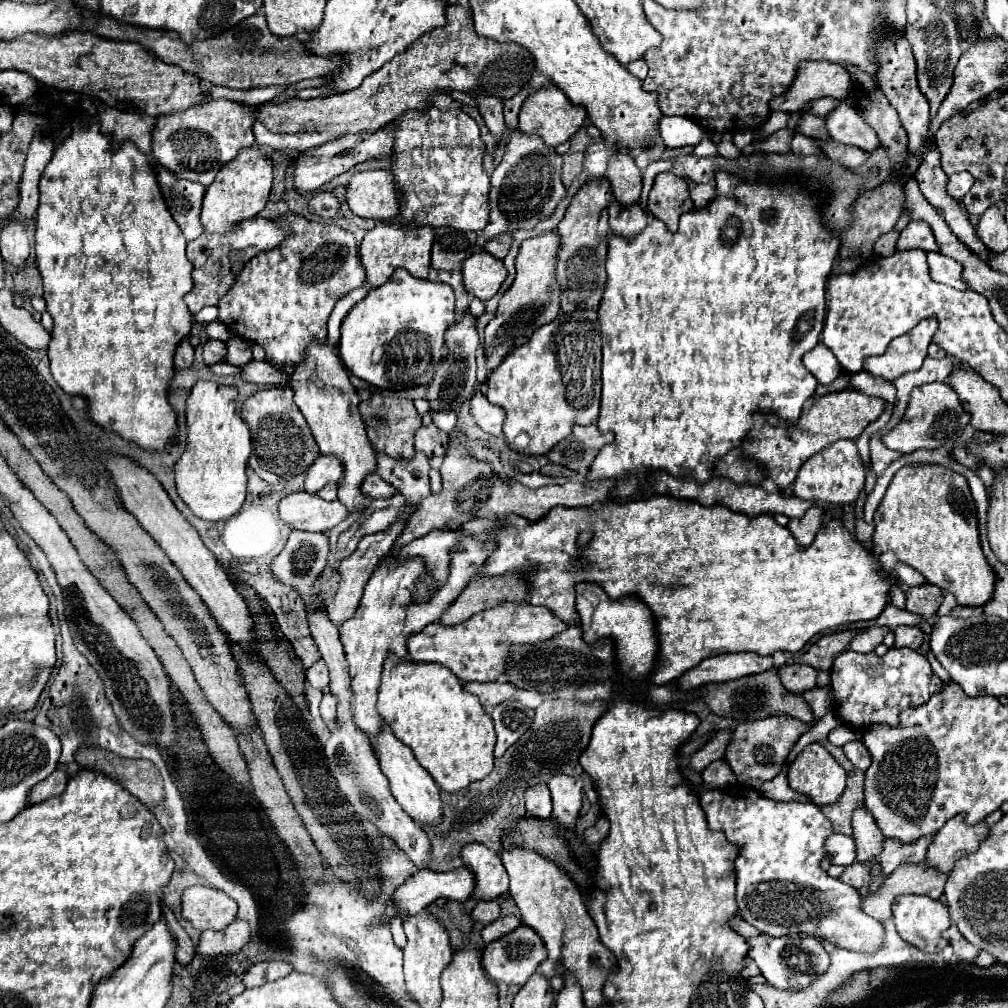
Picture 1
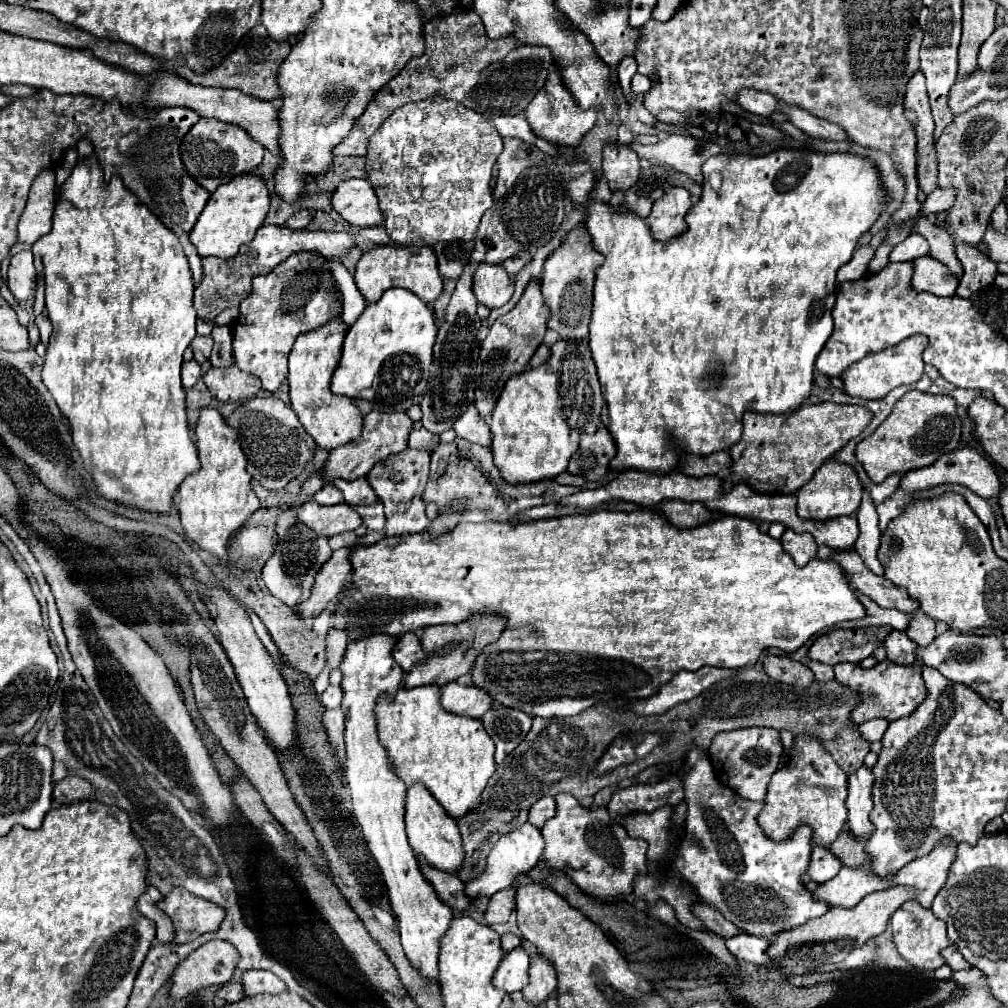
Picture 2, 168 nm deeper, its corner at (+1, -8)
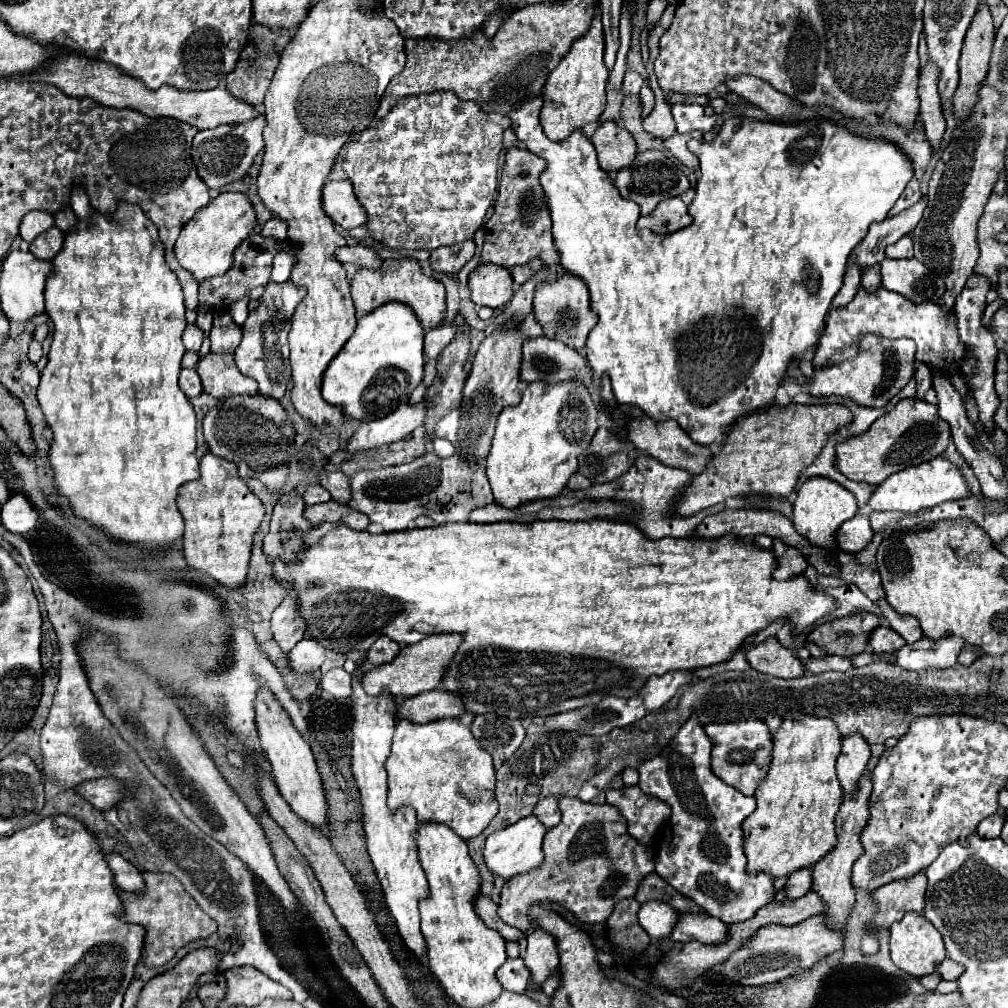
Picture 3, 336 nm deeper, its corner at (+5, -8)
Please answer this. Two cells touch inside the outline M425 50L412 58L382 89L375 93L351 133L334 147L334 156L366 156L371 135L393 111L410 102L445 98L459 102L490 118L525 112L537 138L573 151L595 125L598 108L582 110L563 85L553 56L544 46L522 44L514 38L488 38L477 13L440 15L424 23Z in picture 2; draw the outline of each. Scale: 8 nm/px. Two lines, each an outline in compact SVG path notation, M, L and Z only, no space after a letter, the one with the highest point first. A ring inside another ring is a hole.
M477 13L440 15L424 23L425 50L412 58L382 89L375 93L351 133L334 147L334 156L366 156L371 135L375 134L393 111L410 102L445 98L459 102L490 118L517 115L527 109L554 71L553 56L544 46L522 44L514 38L488 38Z
M555 69L552 73L549 73L549 78L547 78L545 85L542 86L542 90L535 94L524 112L525 116L527 116L527 122L537 138L547 140L547 142L558 145L558 147L566 146L573 151L574 148L581 144L585 134L595 125L598 111L598 108L582 110L572 98L569 90L563 85L561 75Z

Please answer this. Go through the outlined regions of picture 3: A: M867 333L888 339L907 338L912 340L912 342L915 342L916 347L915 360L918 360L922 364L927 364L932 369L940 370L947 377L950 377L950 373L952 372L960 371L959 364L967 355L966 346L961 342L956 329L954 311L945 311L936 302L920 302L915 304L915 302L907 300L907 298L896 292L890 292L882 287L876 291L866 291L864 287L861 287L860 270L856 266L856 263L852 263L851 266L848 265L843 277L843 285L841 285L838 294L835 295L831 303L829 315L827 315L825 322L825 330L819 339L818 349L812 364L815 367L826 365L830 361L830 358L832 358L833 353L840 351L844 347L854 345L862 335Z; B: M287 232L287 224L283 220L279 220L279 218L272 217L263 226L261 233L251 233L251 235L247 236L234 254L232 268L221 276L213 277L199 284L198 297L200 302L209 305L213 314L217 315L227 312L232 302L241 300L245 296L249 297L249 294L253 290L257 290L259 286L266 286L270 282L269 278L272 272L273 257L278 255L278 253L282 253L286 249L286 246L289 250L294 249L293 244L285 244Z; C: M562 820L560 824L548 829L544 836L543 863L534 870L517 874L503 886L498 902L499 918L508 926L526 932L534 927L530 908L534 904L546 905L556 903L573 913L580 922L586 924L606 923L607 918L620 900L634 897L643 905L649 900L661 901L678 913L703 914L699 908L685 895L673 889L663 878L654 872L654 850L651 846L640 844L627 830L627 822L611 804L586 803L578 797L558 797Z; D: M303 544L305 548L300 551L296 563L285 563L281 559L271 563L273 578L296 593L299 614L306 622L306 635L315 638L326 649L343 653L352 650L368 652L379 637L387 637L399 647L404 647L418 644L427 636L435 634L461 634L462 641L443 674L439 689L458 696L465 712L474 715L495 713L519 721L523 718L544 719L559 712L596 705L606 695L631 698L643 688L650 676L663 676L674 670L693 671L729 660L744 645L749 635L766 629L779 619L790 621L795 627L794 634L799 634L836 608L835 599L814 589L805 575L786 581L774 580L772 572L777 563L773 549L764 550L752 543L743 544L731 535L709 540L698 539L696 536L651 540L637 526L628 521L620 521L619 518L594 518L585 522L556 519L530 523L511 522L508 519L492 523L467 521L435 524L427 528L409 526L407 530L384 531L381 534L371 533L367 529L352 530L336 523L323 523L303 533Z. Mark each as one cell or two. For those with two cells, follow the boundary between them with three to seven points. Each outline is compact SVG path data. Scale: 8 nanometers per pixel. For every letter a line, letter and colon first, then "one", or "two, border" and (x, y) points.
A: two, border (860, 286), (846, 305), (830, 309)
B: two, border (261, 232), (266, 237), (270, 236), (276, 241), (284, 243)
C: two, border (653, 872), (648, 873), (638, 883), (638, 887), (633, 894), (634, 896)
D: one

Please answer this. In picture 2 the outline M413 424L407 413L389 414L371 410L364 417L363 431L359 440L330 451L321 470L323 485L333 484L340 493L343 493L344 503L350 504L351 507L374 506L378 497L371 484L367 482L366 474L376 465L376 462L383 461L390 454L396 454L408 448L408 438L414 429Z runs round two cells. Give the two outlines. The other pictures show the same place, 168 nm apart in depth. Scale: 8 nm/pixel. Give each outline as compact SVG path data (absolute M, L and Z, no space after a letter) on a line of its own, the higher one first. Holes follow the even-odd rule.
M371 410L364 417L363 431L358 441L349 442L330 451L329 457L323 464L321 473L323 485L333 484L335 479L356 480L366 477L376 462L383 461L390 454L396 454L408 448L408 438L414 422L407 413L391 413Z
M366 477L357 478L356 480L335 479L333 486L343 493L344 503L350 504L351 507L359 506L374 506L377 503L378 497L367 482Z

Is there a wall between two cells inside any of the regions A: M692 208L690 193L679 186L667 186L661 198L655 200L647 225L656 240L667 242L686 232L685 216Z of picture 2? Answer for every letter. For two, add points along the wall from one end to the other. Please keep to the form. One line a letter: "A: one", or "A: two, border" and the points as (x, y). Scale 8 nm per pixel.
A: one

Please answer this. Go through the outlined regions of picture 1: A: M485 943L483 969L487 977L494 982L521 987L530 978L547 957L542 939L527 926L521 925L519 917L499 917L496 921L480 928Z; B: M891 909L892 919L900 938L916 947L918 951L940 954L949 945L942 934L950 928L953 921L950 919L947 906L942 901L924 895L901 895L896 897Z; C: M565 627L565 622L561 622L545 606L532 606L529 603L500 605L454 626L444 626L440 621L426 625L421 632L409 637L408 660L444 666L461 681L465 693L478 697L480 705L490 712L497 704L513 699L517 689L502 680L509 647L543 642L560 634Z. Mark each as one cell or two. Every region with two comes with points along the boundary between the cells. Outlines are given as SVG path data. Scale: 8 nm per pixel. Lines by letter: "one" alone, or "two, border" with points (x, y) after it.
A: two, border (521, 925), (518, 925), (510, 933), (498, 937), (485, 945)
B: one
C: two, border (501, 679), (464, 681), (462, 683)

